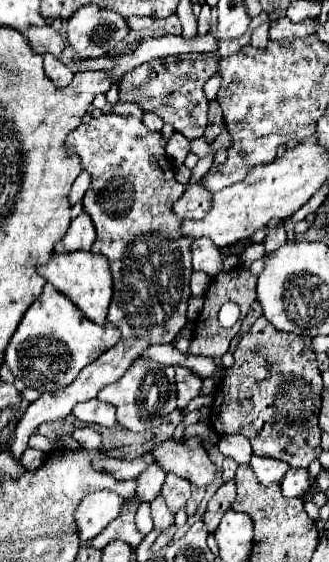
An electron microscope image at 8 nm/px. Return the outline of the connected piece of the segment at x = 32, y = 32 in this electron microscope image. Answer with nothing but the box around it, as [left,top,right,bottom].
[24,25,64,57]

